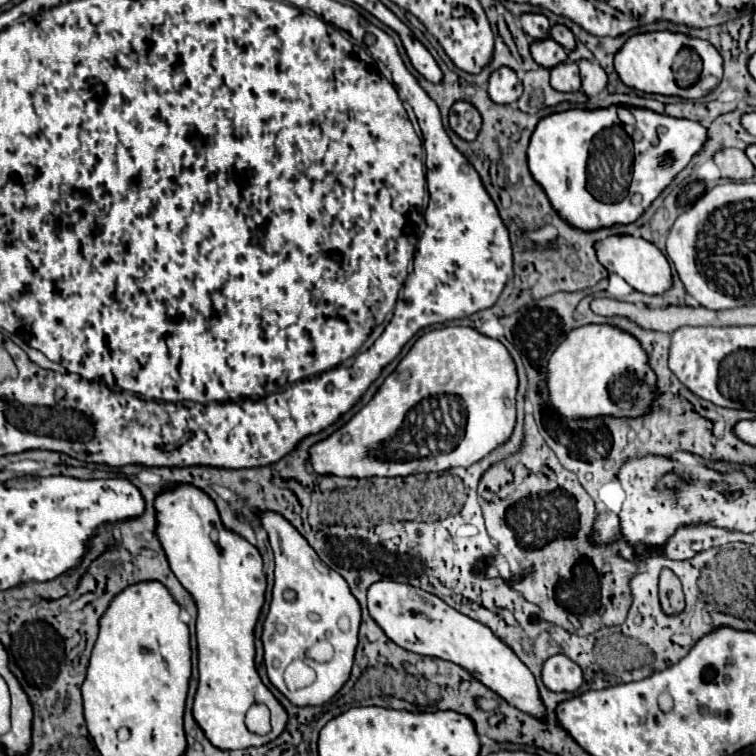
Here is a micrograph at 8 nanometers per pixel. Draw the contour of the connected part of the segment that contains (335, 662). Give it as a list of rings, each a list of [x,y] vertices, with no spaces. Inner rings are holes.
[[[257,512],[259,516],[259,524],[261,528],[267,532],[269,536],[269,544],[273,548],[273,554],[275,554],[275,586],[273,586],[273,600],[271,600],[271,608],[269,608],[269,614],[267,614],[267,620],[265,620],[265,626],[263,626],[263,646],[265,646],[265,666],[267,666],[267,676],[271,680],[271,684],[283,692],[291,704],[297,704],[297,706],[319,706],[319,704],[325,704],[327,700],[331,700],[339,690],[341,686],[347,682],[349,678],[349,672],[351,672],[351,666],[353,666],[353,652],[355,652],[355,646],[357,646],[357,632],[359,632],[359,624],[361,624],[361,608],[357,604],[357,598],[351,594],[347,582],[343,580],[343,576],[339,576],[335,570],[327,568],[317,552],[309,546],[309,542],[293,528],[293,524],[289,520],[285,520],[281,514],[277,512]],[[317,640],[327,640],[333,648],[335,648],[335,654],[329,662],[325,664],[319,664],[311,658],[307,658],[307,650],[317,642]],[[295,658],[301,658],[303,662],[307,662],[317,678],[311,686],[307,688],[301,688],[301,690],[295,690],[291,692],[285,682],[283,682],[283,670],[289,666],[291,660]]]

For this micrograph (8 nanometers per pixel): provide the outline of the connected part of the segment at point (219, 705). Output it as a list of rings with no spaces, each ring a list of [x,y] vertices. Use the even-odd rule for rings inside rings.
[[[175,484],[155,496],[155,522],[157,538],[165,550],[169,566],[179,582],[189,590],[197,604],[197,650],[199,680],[193,716],[203,728],[209,742],[221,750],[237,750],[249,746],[263,746],[275,740],[287,724],[287,712],[271,690],[261,682],[255,668],[255,624],[259,620],[267,578],[263,572],[263,558],[259,550],[239,534],[227,530],[219,518],[215,502],[207,492],[193,484]],[[253,704],[265,704],[271,710],[271,732],[265,736],[253,734],[245,726],[245,714]]]

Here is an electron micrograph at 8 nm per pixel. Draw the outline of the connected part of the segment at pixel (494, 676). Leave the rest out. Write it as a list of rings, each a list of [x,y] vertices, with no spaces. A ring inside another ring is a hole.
[[[379,580],[369,586],[367,606],[371,618],[397,646],[421,656],[435,656],[441,660],[455,662],[473,676],[477,676],[477,680],[481,680],[487,688],[497,692],[511,706],[519,708],[521,712],[533,718],[545,720],[547,710],[539,698],[533,674],[515,656],[515,652],[501,640],[497,640],[497,636],[493,636],[493,632],[481,622],[471,620],[469,616],[447,606],[441,598],[421,588],[393,580]]]

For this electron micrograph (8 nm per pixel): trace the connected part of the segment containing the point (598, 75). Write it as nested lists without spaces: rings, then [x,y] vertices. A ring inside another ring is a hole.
[[[579,60],[579,68],[581,68],[583,90],[585,90],[587,96],[597,96],[599,92],[605,90],[605,86],[607,86],[607,74],[605,74],[605,70],[597,62]]]

